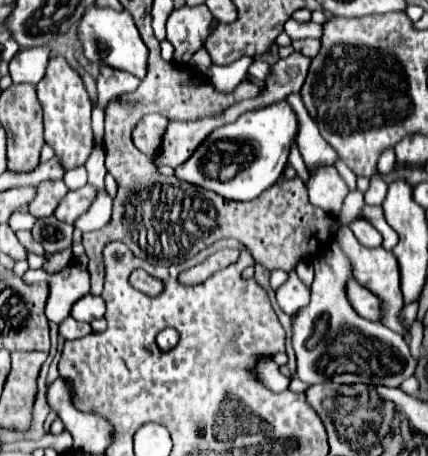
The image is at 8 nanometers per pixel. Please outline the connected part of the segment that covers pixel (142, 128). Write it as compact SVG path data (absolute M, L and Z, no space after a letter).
M148 114L144 116L136 126L134 126L134 132L132 132L132 140L134 140L134 146L144 152L146 156L154 158L158 146L160 146L160 136L166 128L168 120L160 114Z

